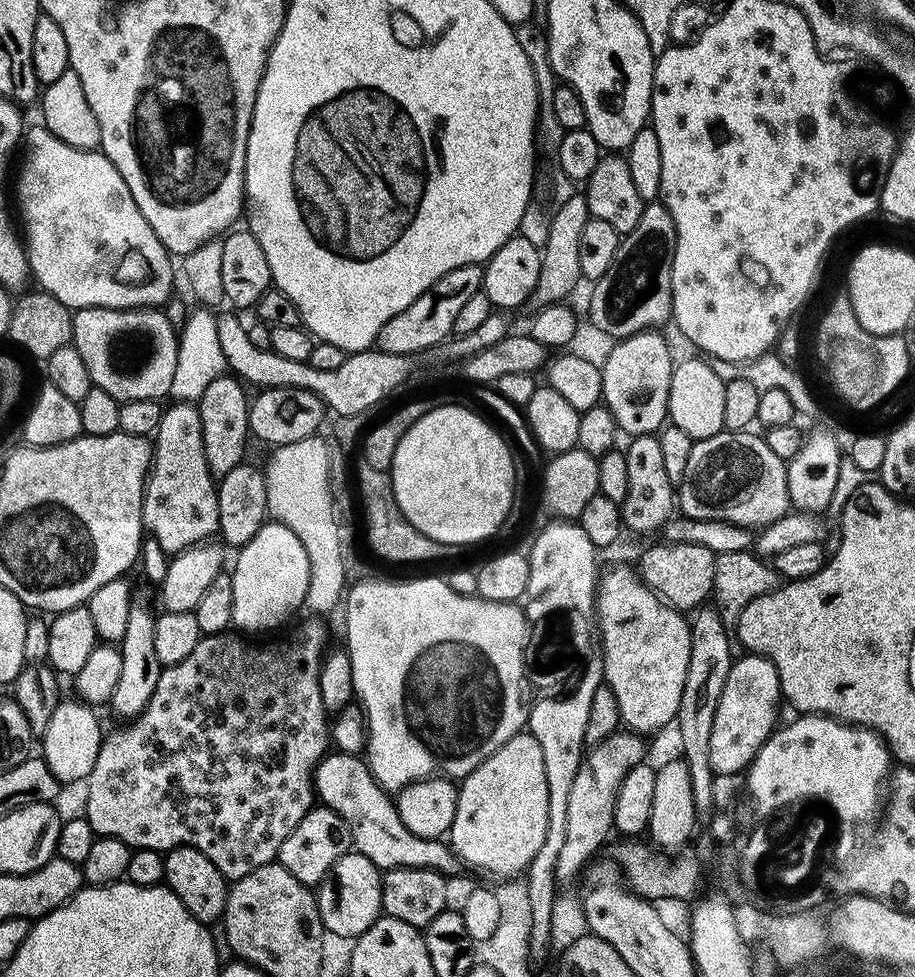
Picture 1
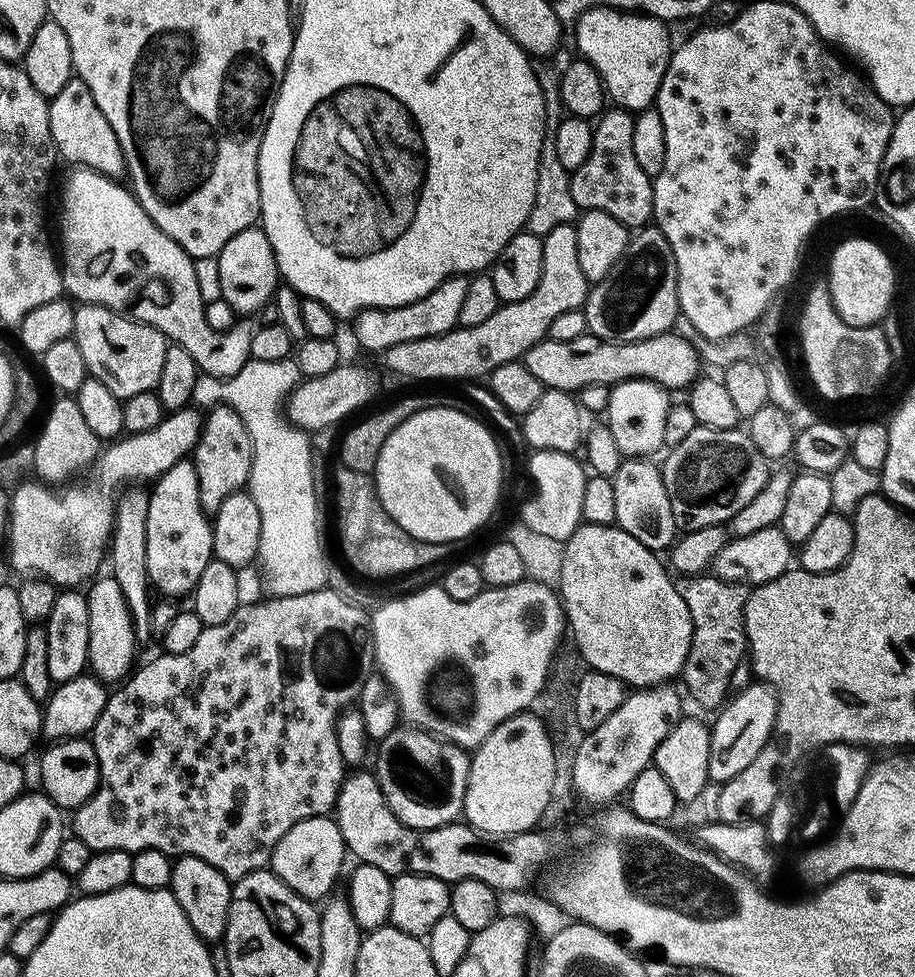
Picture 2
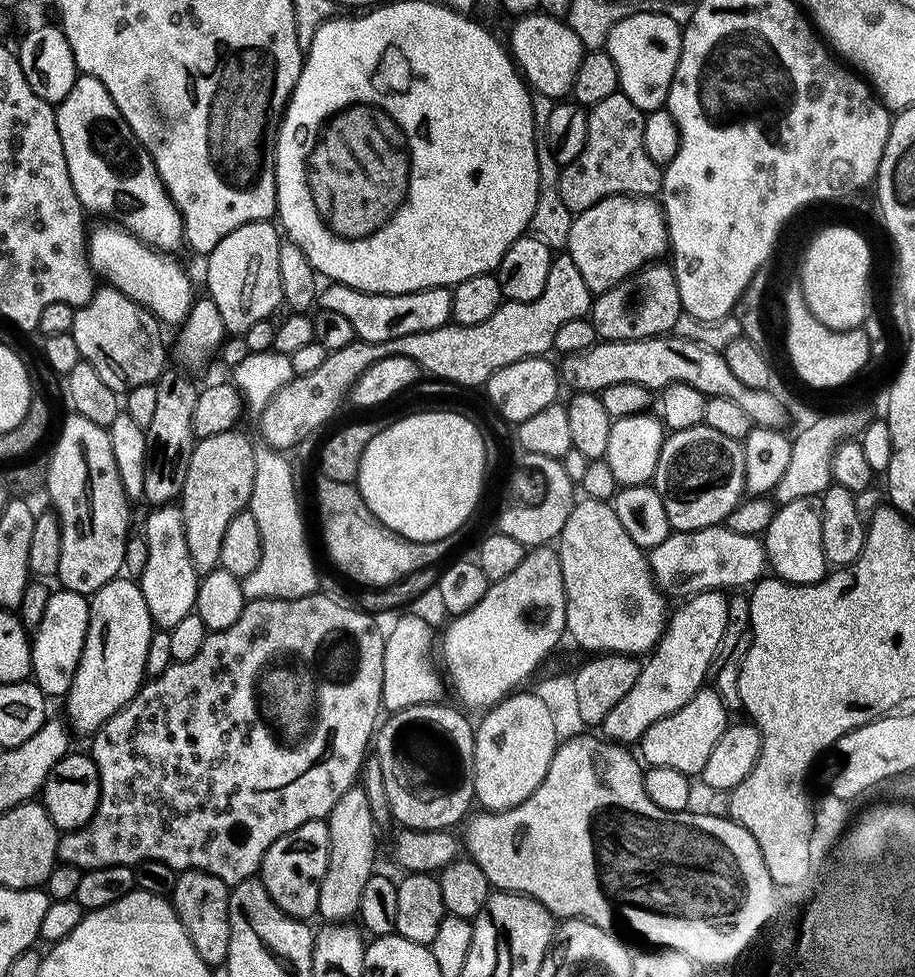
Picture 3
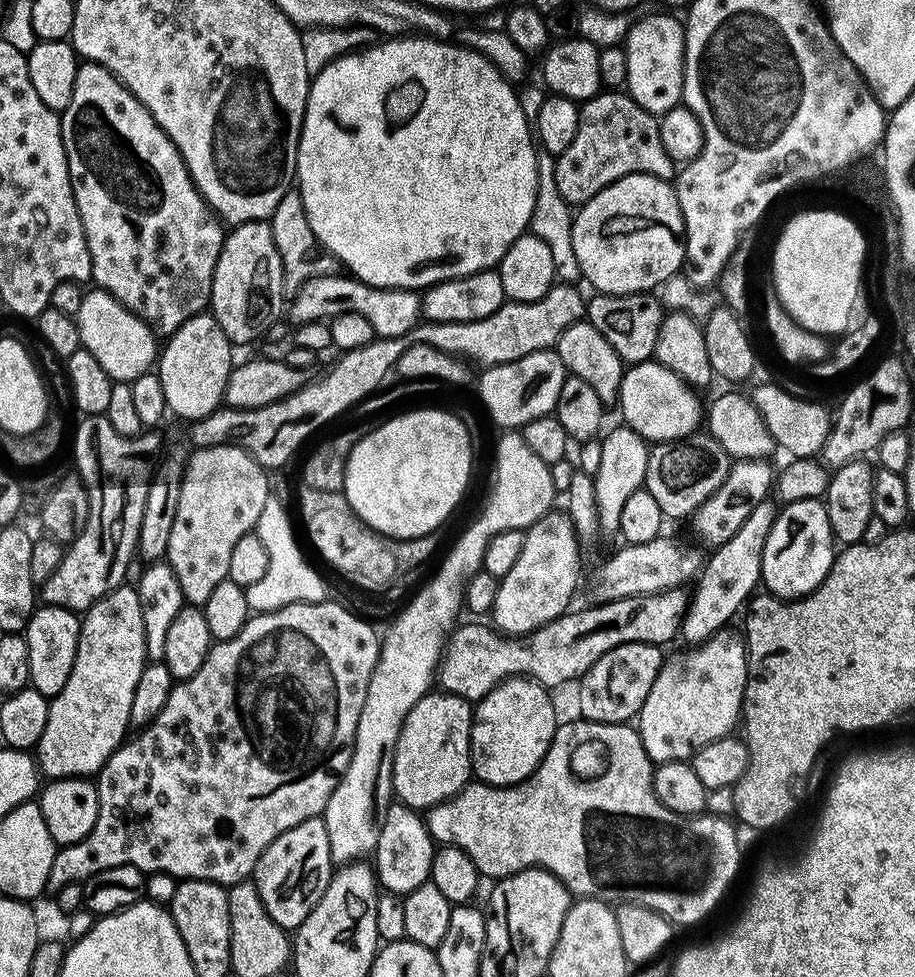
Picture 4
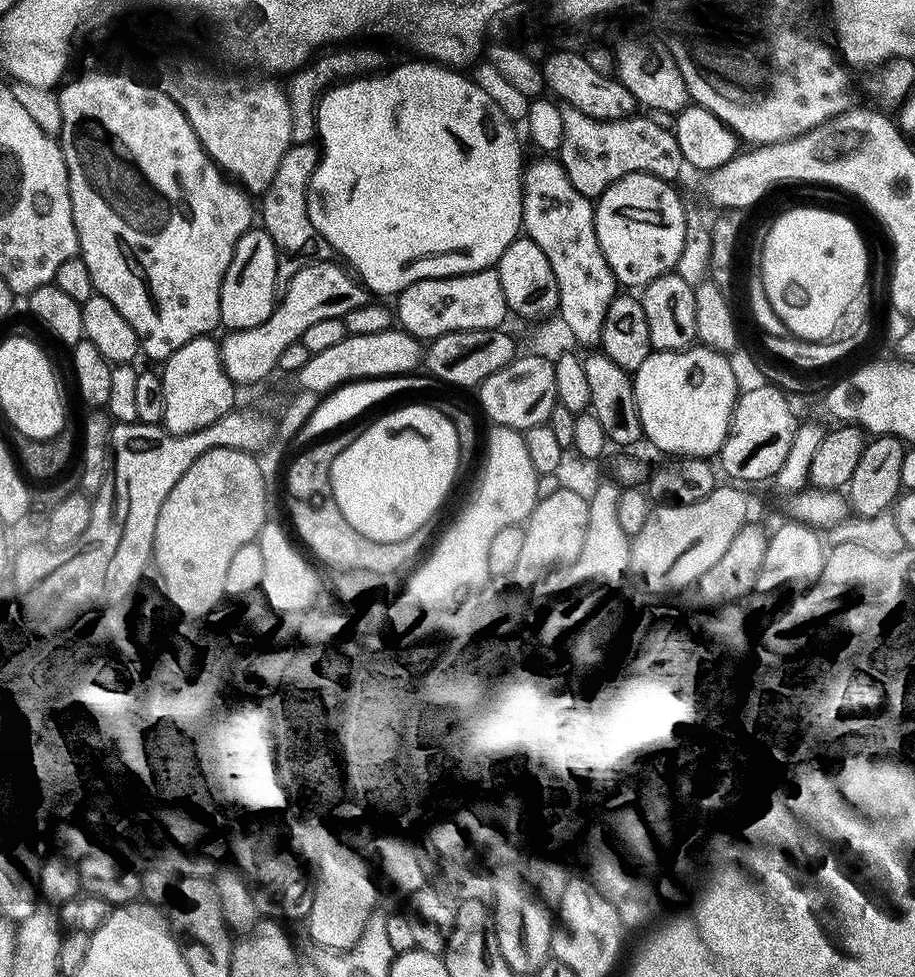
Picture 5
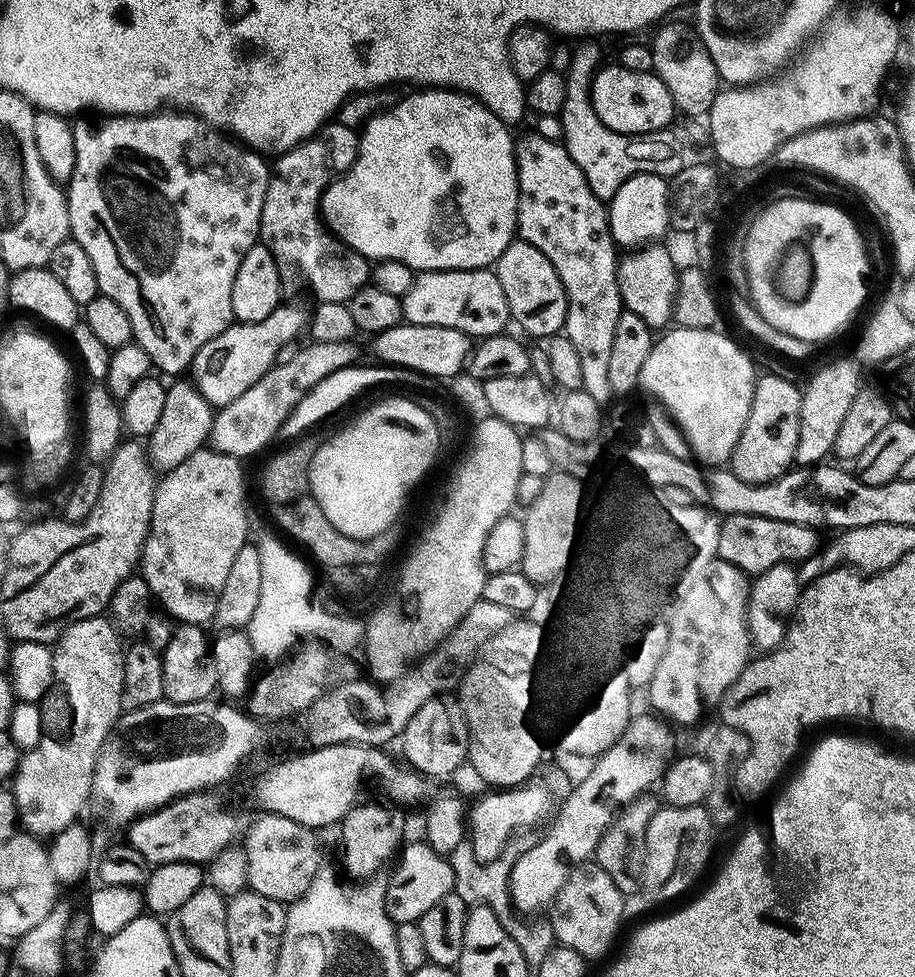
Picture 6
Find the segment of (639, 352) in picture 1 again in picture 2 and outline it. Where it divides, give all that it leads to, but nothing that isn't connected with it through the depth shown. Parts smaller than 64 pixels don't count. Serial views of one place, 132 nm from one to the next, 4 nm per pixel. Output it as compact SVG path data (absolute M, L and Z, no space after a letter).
M624 380L608 393L606 427L614 434L618 450L624 458L652 458L659 448L665 447L664 429L670 407L669 389L652 380Z

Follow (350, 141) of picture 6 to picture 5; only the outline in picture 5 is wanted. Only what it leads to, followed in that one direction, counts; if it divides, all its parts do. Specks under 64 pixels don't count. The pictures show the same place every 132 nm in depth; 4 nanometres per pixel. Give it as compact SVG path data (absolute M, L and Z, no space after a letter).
M315 143L295 144L286 150L282 162L278 166L278 174L274 174L274 182L262 194L264 205L259 205L258 216L262 219L262 227L274 238L276 255L278 256L277 281L287 282L304 264L314 260L329 259L330 249L320 231L312 225L308 213L308 193L312 186L312 175L320 165L320 150Z

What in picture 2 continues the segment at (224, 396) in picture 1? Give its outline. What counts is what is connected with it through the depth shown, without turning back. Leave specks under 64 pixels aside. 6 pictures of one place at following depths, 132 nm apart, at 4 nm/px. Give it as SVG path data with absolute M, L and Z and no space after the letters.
M217 403L209 408L212 409L204 416L204 428L190 459L198 474L198 498L202 502L202 510L215 514L230 494L247 485L248 475L252 472L252 443L242 418L238 418L230 405Z

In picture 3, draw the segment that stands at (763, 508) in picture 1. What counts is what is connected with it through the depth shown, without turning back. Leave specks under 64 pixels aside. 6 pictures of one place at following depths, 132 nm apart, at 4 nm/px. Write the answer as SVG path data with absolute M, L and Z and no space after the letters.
M702 423L690 426L690 430L669 431L664 438L664 445L658 454L658 466L654 477L654 487L666 506L666 518L672 532L701 532L703 528L714 528L727 521L730 510L734 510L745 499L746 458L741 441L726 438L719 430Z

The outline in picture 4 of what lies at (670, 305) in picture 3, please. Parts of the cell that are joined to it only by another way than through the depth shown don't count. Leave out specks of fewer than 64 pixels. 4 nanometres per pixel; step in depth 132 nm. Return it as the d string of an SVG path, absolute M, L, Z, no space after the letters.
M635 292L625 296L596 294L593 297L593 300L589 299L586 304L586 319L600 331L602 338L606 338L606 342L610 342L610 346L614 346L620 359L632 366L651 361L656 351L658 330L666 315L666 309L661 301L655 295L646 292Z

